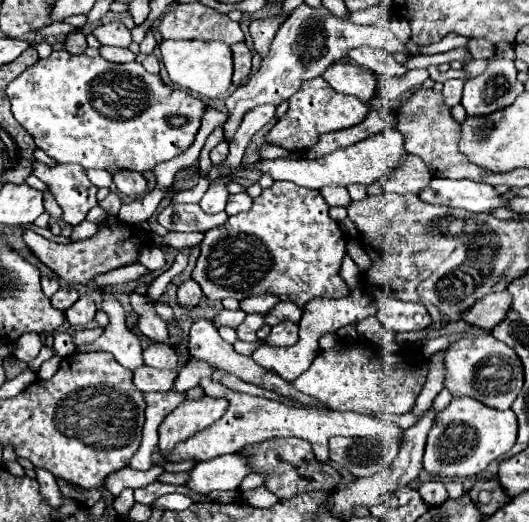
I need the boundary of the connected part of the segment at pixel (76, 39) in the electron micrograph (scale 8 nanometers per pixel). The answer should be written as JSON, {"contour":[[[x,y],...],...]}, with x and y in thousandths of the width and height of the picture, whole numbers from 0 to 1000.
{"contour":[[[136,63],[136,67],[129,67],[129,75],[125,75],[125,98],[132,98],[132,102],[159,102],[163,98],[163,71],[159,71],[159,63]]]}

